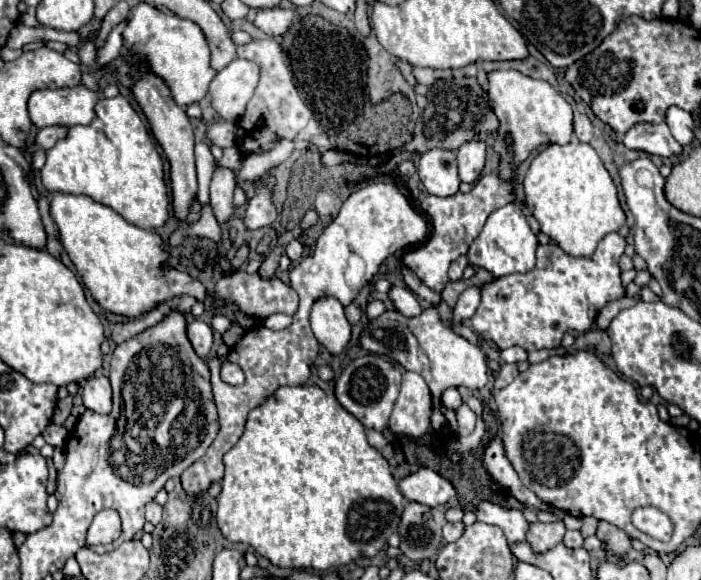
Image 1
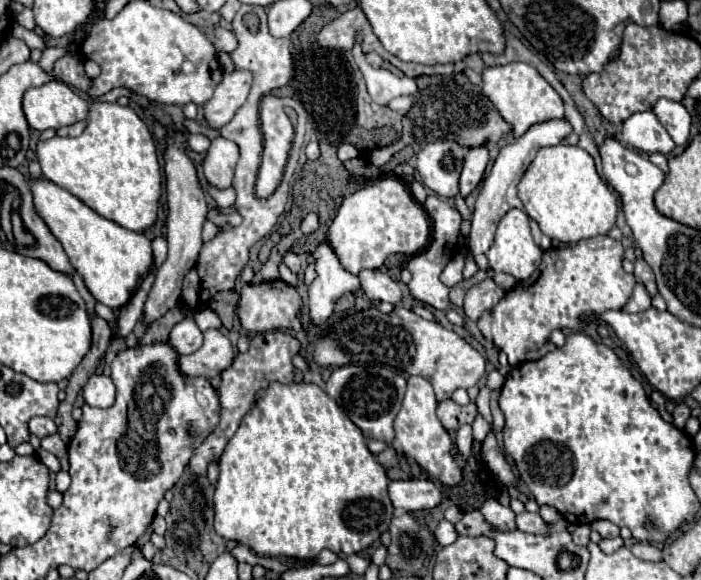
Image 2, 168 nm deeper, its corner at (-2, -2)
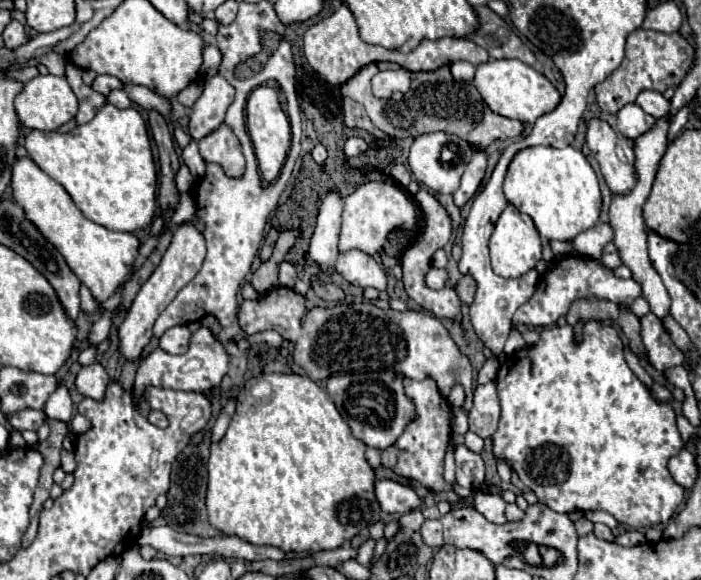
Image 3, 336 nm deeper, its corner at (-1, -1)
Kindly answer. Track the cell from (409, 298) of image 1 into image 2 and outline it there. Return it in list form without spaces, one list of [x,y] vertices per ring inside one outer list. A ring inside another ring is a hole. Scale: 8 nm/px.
[[[362,270],[360,272],[360,282],[364,288],[364,294],[370,300],[376,302],[390,302],[390,304],[400,304],[402,302],[402,290],[400,286],[380,270]]]

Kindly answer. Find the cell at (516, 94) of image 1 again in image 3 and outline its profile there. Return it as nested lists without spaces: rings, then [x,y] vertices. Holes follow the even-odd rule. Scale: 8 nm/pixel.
[[[489,59],[487,63],[477,65],[473,83],[493,113],[523,123],[535,123],[537,117],[553,111],[561,101],[561,95],[551,81],[519,59]]]

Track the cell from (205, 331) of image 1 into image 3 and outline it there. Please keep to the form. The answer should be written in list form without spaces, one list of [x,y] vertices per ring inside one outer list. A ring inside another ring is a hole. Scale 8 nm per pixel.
[[[183,325],[183,327],[171,327],[167,329],[161,339],[159,339],[159,347],[165,351],[165,353],[171,353],[171,355],[179,355],[179,353],[185,353],[187,345],[189,345],[189,329]]]

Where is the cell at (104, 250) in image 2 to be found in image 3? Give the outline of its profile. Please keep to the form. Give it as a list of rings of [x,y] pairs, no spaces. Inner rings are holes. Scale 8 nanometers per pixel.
[[[17,157],[13,163],[11,191],[13,201],[25,209],[25,217],[29,217],[29,221],[37,225],[39,233],[65,257],[67,265],[79,277],[79,281],[91,289],[95,301],[107,301],[107,297],[111,297],[115,289],[129,279],[139,251],[139,241],[133,233],[109,231],[107,227],[85,219],[69,193],[47,173],[43,173],[29,157]]]

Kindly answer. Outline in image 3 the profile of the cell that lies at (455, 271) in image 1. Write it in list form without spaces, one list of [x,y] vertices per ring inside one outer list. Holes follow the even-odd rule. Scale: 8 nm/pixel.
[[[431,269],[425,275],[425,285],[429,285],[429,289],[443,289],[445,281],[447,281],[447,271],[445,269]]]

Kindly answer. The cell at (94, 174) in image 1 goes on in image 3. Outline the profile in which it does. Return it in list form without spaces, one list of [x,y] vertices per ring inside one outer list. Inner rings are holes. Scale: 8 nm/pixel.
[[[107,103],[93,121],[69,133],[31,131],[25,137],[25,149],[51,179],[65,187],[79,211],[93,223],[131,233],[151,225],[157,209],[157,171],[147,125],[133,107],[117,109]]]

